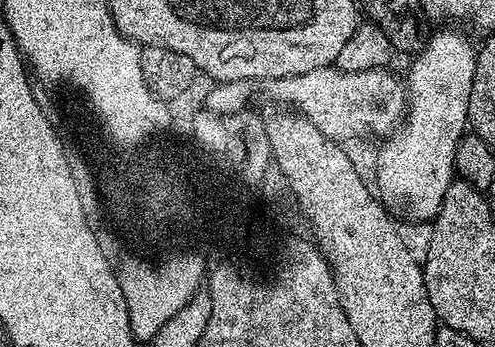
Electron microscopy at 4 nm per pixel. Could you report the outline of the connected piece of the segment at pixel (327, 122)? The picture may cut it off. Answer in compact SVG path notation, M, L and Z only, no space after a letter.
M333 65L316 68L312 72L293 74L283 78L271 78L265 83L266 94L274 102L279 102L279 107L289 108L303 118L312 120L326 138L343 140L342 138L362 138L366 133L375 134L378 140L385 139L401 127L408 109L408 95L403 79L394 74L389 74L389 69L378 69L362 72L346 72L335 68Z

